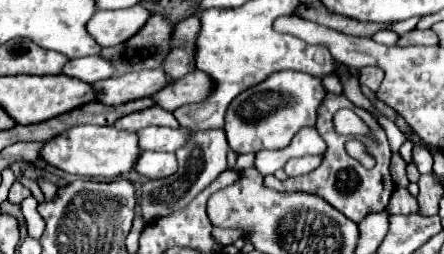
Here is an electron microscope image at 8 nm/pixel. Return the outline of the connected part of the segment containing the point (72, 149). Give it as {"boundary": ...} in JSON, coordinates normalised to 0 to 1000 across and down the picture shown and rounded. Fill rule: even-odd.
{"boundary":[[[169,496],[137,535],[101,559],[92,622],[142,677],[173,685],[187,701],[264,701],[304,661],[304,622],[313,622],[313,543],[304,520],[277,520],[255,496]]]}

